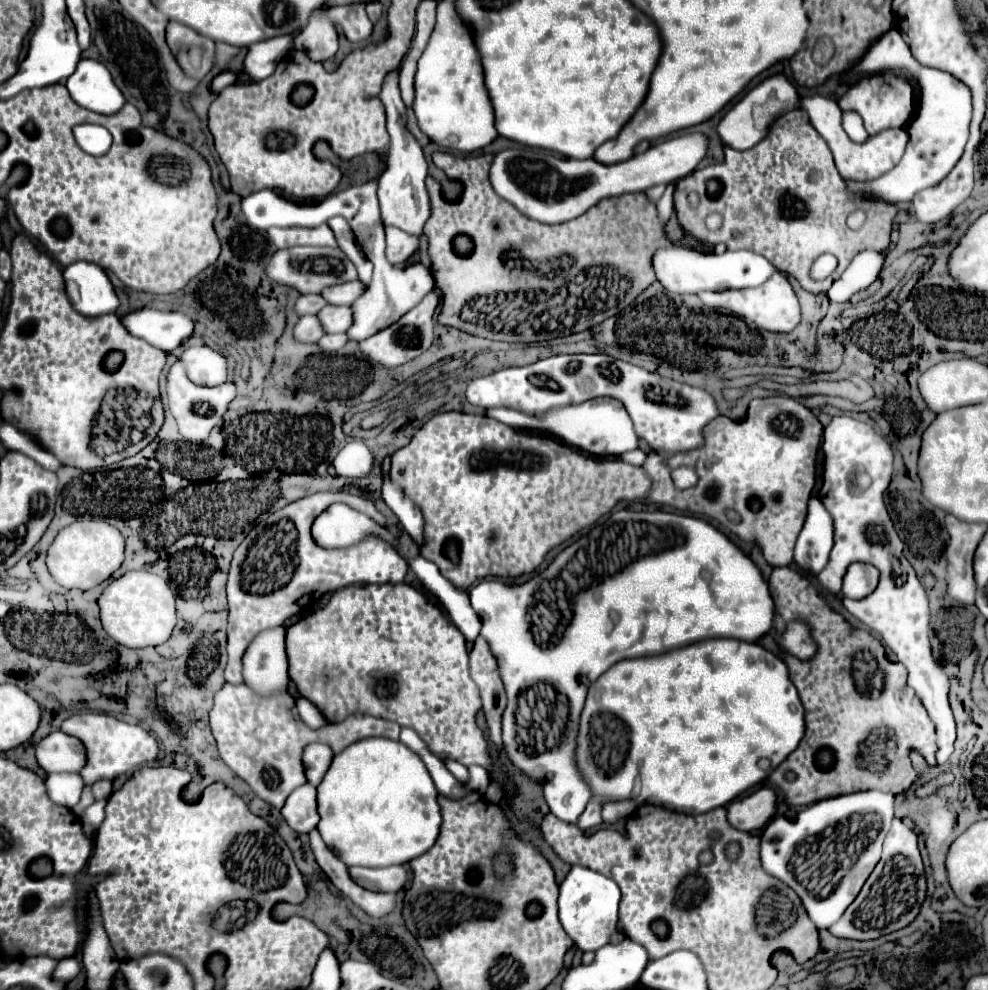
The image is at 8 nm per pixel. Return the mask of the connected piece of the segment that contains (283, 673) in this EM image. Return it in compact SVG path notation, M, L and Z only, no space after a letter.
M274 628L258 634L244 654L244 682L258 694L268 696L288 688L288 660L285 647L285 628Z

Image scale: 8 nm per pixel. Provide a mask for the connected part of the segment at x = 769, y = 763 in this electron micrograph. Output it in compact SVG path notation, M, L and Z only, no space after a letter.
M716 638L716 640L702 640L684 648L676 648L666 654L658 656L644 656L644 658L634 658L634 660L622 660L614 664L610 670L606 670L598 680L596 688L594 684L588 690L586 706L580 718L580 734L578 734L578 748L576 748L576 760L578 766L590 784L594 796L588 802L584 814L576 822L580 830L588 830L592 826L600 824L600 810L604 802L612 800L636 800L640 806L642 804L654 804L654 806L664 806L668 810L684 812L684 814L704 814L710 812L718 806L724 806L744 794L748 788L756 786L758 782L766 780L772 770L776 770L790 752L794 752L804 736L804 708L798 698L796 686L790 682L788 668L786 664L774 656L772 652L764 650L760 644L750 644L750 642L740 642L732 638Z

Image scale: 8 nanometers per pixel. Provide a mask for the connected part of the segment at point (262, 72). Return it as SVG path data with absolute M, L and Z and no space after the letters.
M276 36L264 42L256 42L248 48L242 70L252 80L264 80L274 72L274 68L290 50L290 46L292 46L292 36Z

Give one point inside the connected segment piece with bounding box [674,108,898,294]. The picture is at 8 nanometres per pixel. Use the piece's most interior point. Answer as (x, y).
(785, 198)

